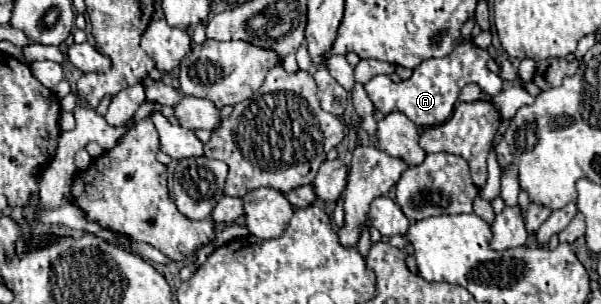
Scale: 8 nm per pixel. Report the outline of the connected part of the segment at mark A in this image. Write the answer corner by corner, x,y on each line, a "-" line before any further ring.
467,40
461,46
455,46
455,50
445,58
425,60
423,64
419,64
413,70
413,76
409,80
403,80
399,84
395,84
389,76
371,78
365,84
365,92
371,98
373,106
383,114
399,110
411,122
415,122
415,126
437,126
437,124
443,124
453,114
453,106
457,102
457,96
465,84
475,82
489,96
499,94
503,80
497,74
487,70
487,60
489,60
487,50
481,50
481,48
473,46
471,40

